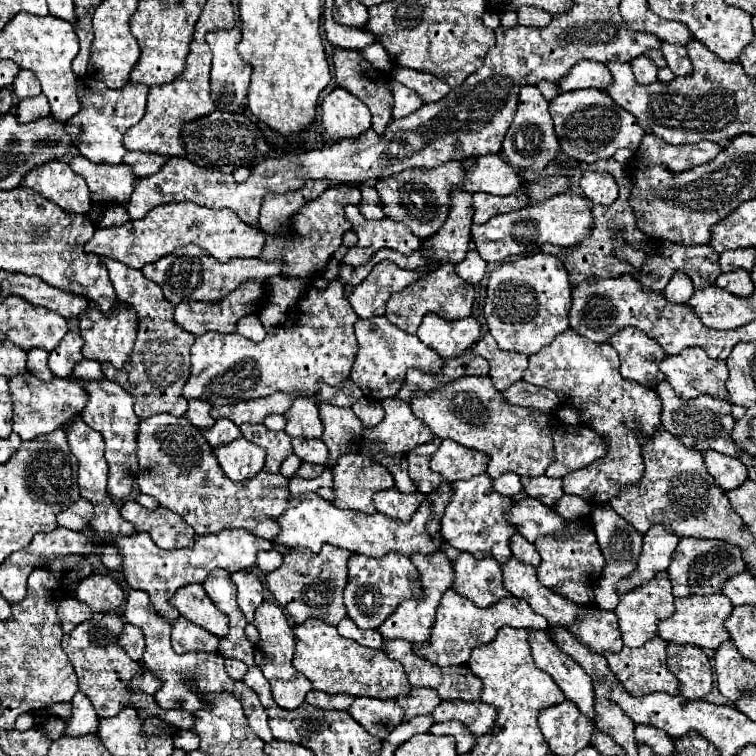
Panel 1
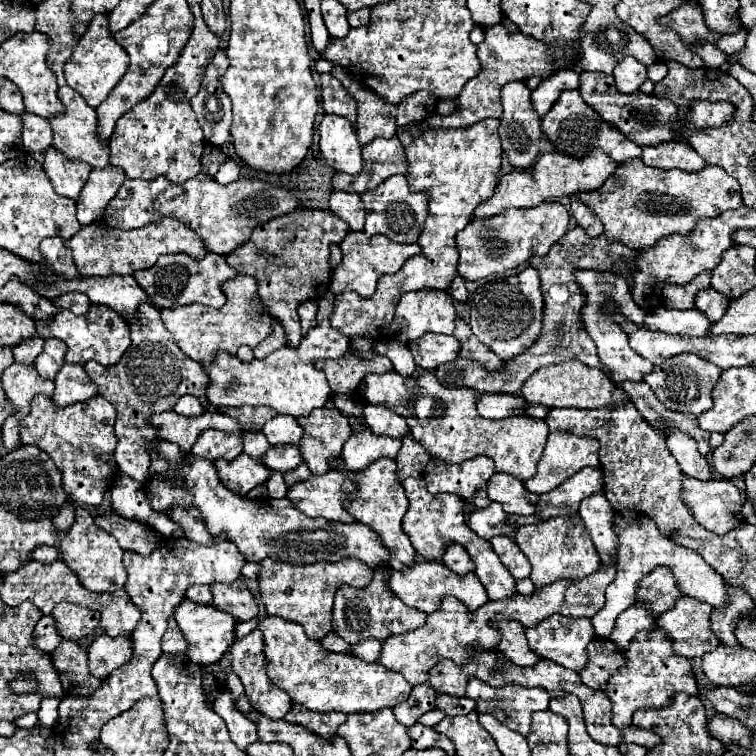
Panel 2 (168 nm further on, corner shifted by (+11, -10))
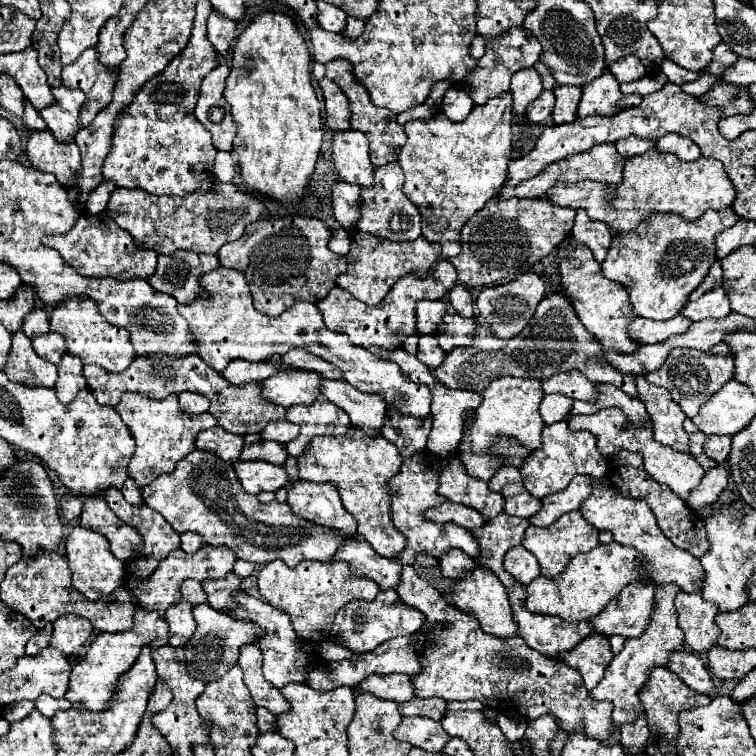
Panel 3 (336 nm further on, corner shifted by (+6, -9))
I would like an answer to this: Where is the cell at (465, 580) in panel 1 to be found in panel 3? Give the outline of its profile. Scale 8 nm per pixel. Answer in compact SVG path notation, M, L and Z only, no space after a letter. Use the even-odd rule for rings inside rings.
M351 539L347 541L337 553L333 561L347 561L353 565L357 575L365 575L373 579L379 589L395 589L397 583L401 583L401 571L403 565L397 563L397 559L385 559L369 547L363 539Z

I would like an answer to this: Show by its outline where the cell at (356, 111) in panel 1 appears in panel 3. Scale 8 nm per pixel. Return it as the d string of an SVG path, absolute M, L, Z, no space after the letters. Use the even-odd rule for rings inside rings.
M361 131L333 133L333 163L339 177L347 183L373 185L373 163L369 161L369 147Z

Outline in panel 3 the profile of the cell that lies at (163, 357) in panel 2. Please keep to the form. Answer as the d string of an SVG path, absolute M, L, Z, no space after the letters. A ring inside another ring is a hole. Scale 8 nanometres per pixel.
M163 355L163 357L153 357L153 359L135 357L131 365L119 375L113 375L97 365L85 365L83 373L87 377L89 391L95 395L97 403L101 405L117 405L123 393L149 395L151 399L161 401L169 395L179 395L183 391L195 391L195 393L205 395L211 401L209 411L217 417L219 425L237 435L261 433L269 421L285 419L285 407L269 403L259 397L259 383L231 385L227 379L221 379L221 375L213 371L199 355Z

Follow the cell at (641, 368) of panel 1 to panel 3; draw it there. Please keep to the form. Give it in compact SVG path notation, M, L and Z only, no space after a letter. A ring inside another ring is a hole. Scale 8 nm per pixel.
M569 239L563 241L559 245L559 275L561 275L561 285L565 289L565 295L575 305L577 317L587 327L587 331L601 341L605 349L633 353L641 347L637 345L637 341L629 339L629 323L635 317L633 307L629 307L629 293L625 291L625 287L621 287L621 283L613 283L601 273L601 267L593 259L589 247Z

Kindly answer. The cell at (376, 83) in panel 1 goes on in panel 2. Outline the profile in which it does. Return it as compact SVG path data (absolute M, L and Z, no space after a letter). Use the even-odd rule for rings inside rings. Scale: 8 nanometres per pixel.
M320 74L322 84L322 110L324 114L334 114L348 118L352 124L356 122L356 102L348 94L348 90L340 84L332 74Z

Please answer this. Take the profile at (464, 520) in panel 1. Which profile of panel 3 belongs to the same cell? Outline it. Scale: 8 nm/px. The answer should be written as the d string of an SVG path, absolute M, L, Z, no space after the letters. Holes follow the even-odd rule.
M453 549L453 551L447 551L441 559L439 559L439 565L441 565L441 573L445 577L451 577L451 579L459 579L461 575L473 571L477 565L475 561L465 555L463 551L459 549Z

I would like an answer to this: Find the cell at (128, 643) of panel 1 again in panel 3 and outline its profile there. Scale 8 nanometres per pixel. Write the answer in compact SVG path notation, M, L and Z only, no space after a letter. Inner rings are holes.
M141 607L135 613L135 625L129 631L123 633L99 633L95 637L95 641L91 643L87 655L73 667L71 671L71 681L69 681L69 689L65 693L65 697L75 705L75 703L83 703L85 709L105 709L107 701L111 699L111 693L115 691L117 679L135 663L139 651L143 645L165 645L169 637L169 627L165 623L163 617L143 611Z

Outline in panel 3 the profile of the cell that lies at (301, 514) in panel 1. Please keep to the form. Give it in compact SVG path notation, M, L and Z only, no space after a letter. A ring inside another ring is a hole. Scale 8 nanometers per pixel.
M195 449L183 457L173 473L159 475L155 481L143 487L143 501L147 507L161 513L167 523L177 531L195 531L205 543L217 547L227 545L233 553L255 565L269 563L273 559L285 561L289 567L305 559L331 561L333 551L347 543L339 531L329 531L329 527L317 527L307 519L299 519L291 513L287 503L261 503L255 495L241 491L239 479L231 463L225 463L209 451Z

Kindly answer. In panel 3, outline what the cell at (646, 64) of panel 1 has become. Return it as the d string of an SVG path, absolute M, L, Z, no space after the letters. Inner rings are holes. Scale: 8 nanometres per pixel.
M625 55L619 61L615 61L609 71L615 75L615 79L619 83L629 83L629 81L637 81L641 77L645 77L645 67L641 63L641 59L637 59L635 55Z

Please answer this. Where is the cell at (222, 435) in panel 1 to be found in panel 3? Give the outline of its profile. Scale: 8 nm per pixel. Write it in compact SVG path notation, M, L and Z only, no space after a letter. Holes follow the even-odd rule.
M219 425L201 431L197 435L195 443L197 443L199 449L211 451L211 453L215 453L217 457L221 457L225 461L237 461L241 457L243 445L245 445L243 437L239 437L235 433L229 433Z

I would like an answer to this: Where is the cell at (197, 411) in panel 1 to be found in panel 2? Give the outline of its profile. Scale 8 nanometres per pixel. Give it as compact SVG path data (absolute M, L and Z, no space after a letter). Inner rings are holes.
M186 394L186 396L178 398L178 402L174 406L174 412L180 414L180 416L188 416L190 418L190 416L200 416L204 412L204 408L200 406L200 400L196 396Z

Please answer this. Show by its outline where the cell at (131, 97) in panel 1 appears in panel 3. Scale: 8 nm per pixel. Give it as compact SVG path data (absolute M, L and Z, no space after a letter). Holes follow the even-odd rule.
M65 85L53 89L51 93L57 103L43 109L39 115L59 143L71 143L79 131L79 113L85 103L85 93L79 89L69 89Z

